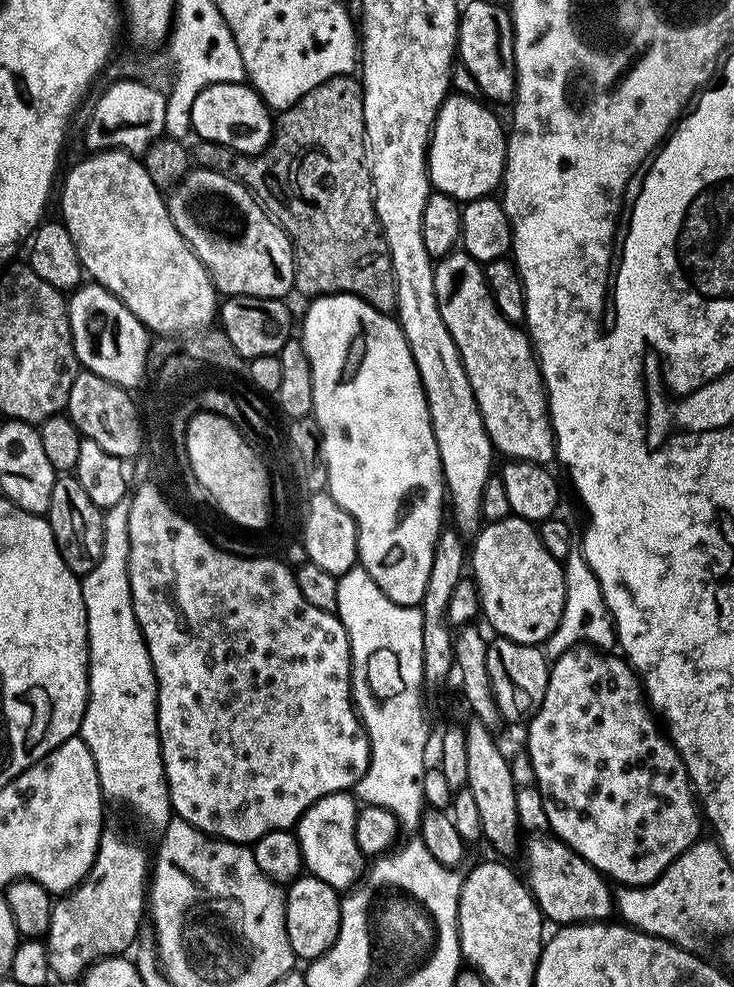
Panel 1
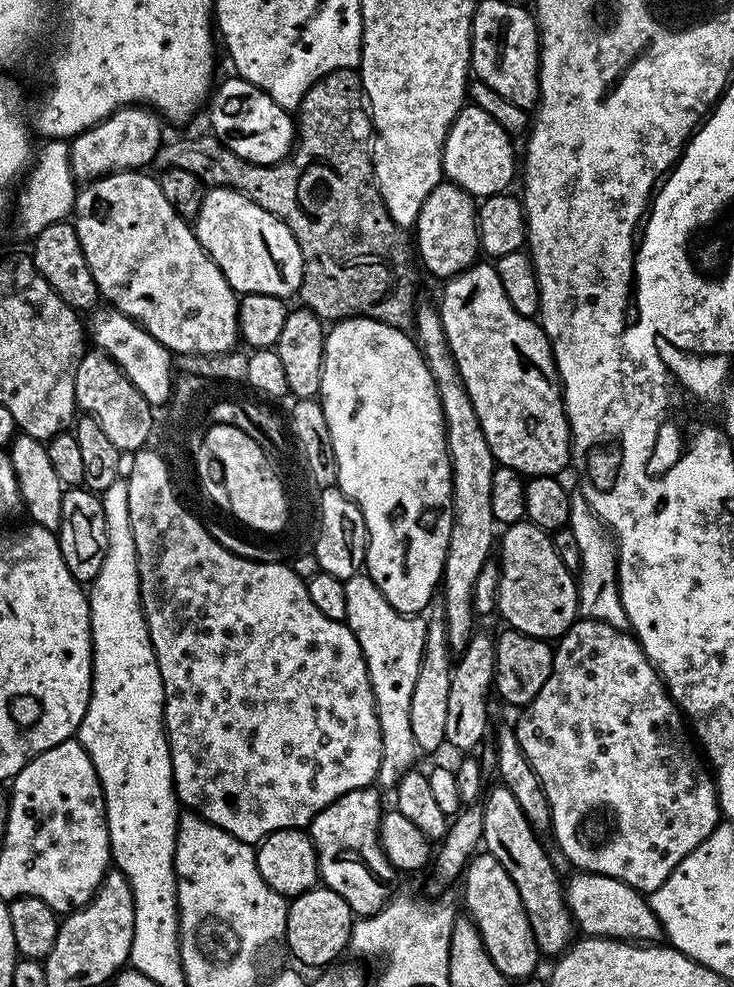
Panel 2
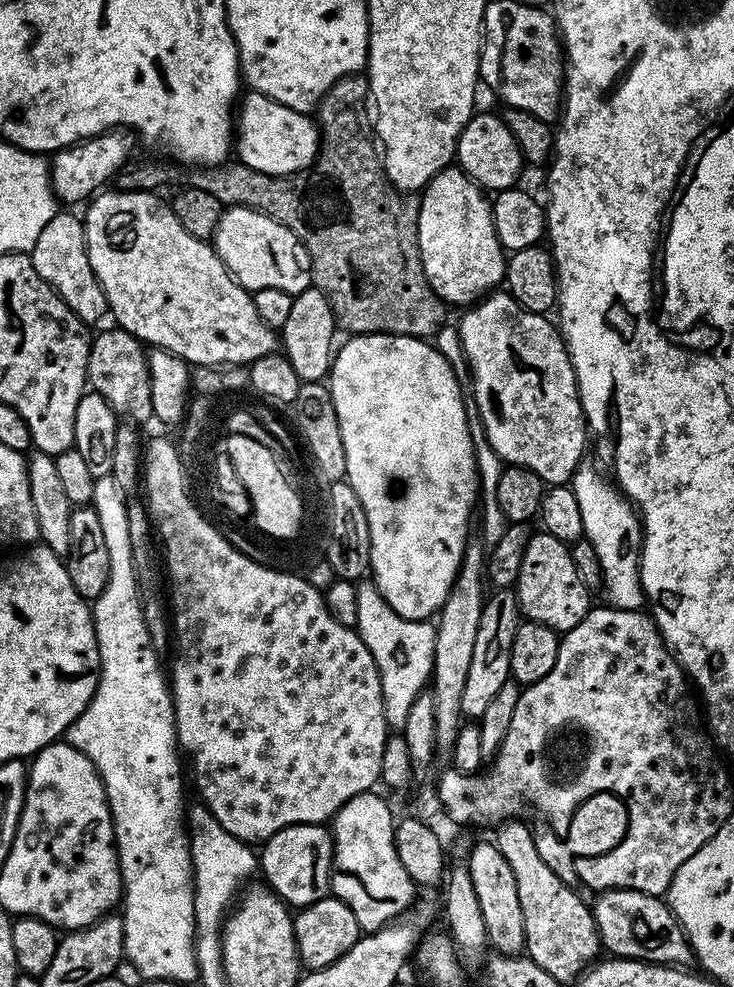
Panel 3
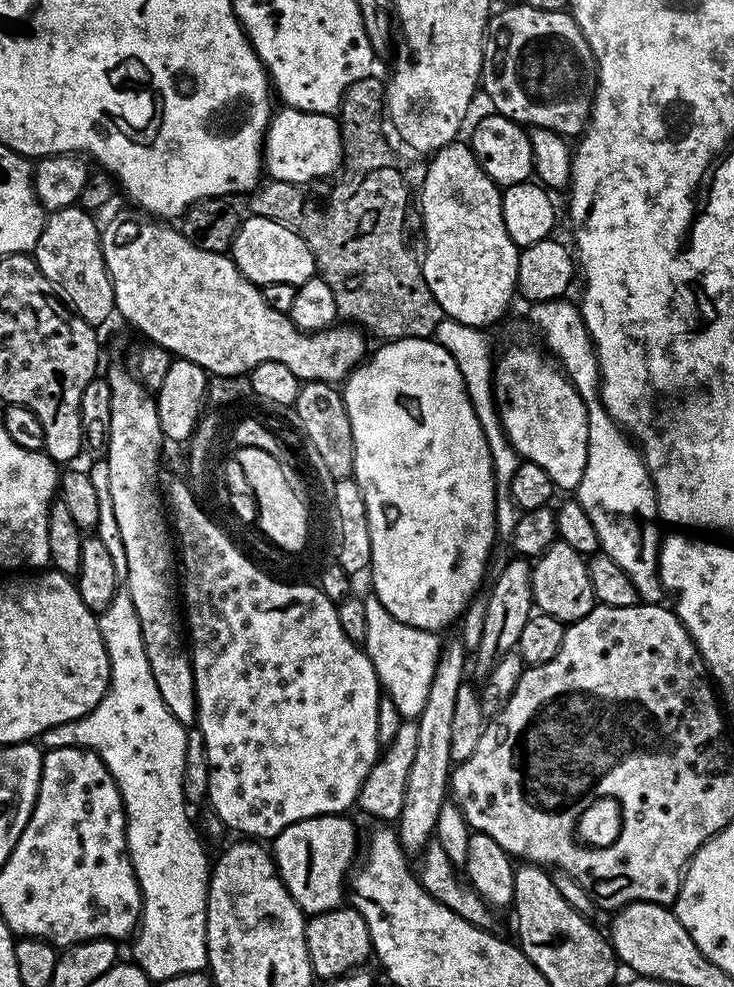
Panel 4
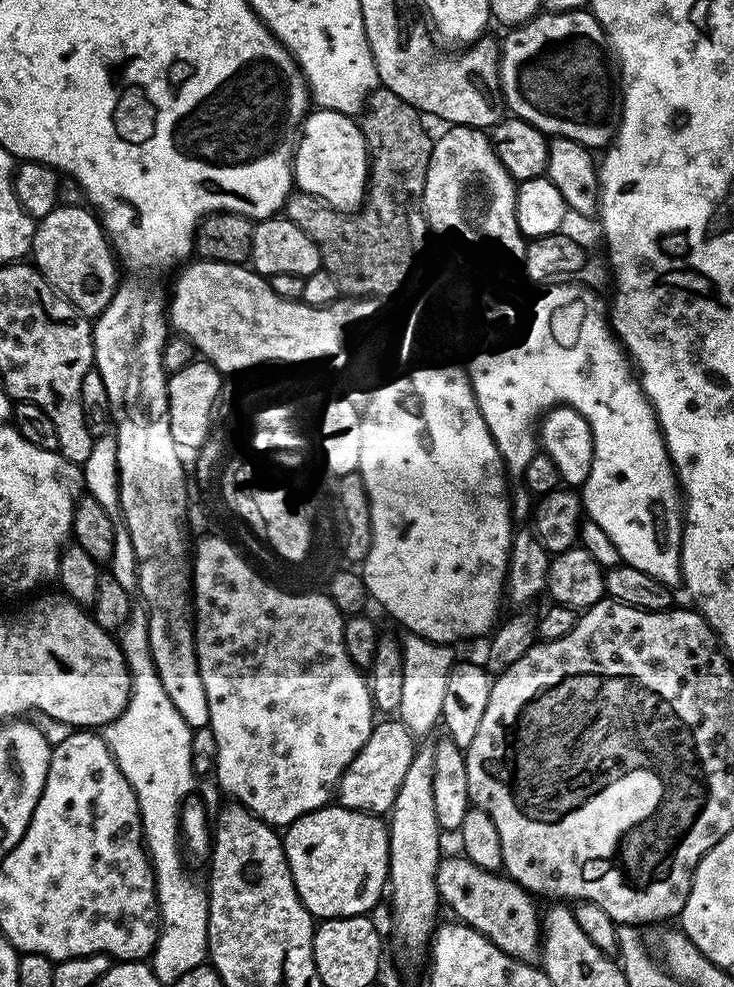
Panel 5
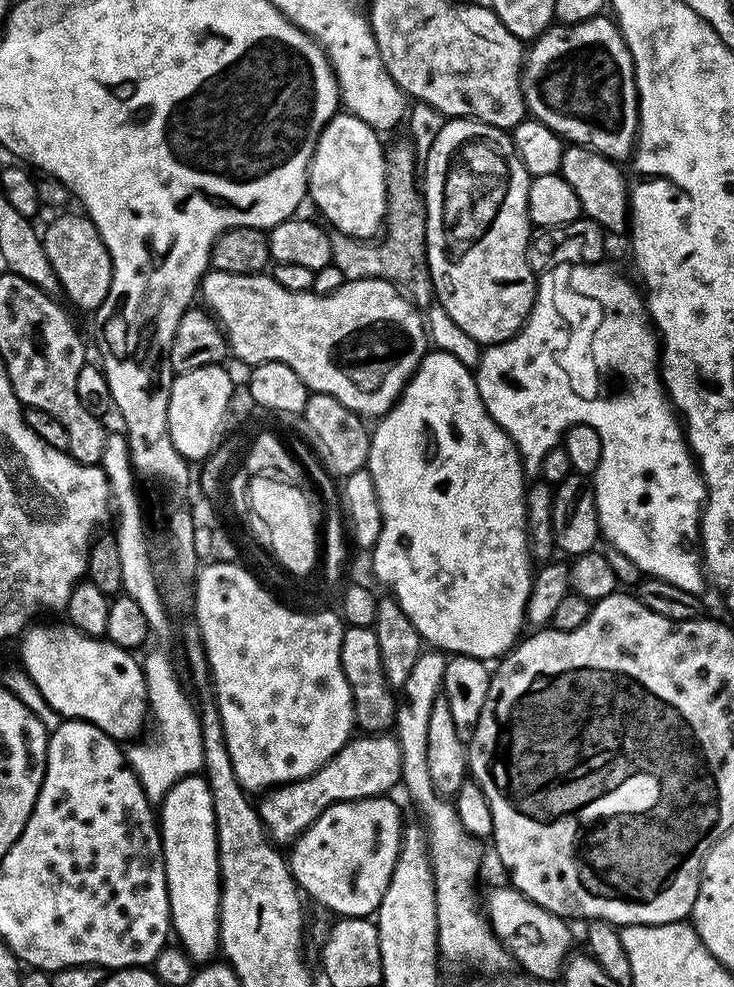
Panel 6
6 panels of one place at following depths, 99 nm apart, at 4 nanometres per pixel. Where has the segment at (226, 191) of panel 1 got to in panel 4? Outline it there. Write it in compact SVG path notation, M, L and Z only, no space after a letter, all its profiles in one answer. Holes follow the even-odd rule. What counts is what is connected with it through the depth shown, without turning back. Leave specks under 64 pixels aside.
M249 215L241 219L240 229L230 249L232 261L249 282L263 286L270 282L286 282L298 285L317 275L314 254L306 242L294 230L274 222L270 218Z

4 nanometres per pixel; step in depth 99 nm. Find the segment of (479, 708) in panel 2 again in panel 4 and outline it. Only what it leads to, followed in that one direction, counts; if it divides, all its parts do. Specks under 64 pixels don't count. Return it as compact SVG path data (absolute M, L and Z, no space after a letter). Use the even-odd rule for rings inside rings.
M512 558L502 574L491 581L487 594L489 601L483 623L482 640L474 651L474 668L476 664L481 674L489 673L504 655L515 649L518 638L522 634L522 626L526 626L526 622L534 614L532 564L524 558Z

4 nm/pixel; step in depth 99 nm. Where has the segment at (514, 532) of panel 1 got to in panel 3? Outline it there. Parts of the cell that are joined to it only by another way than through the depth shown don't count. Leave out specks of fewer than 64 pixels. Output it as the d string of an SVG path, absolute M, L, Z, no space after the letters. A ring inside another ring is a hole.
M543 530L533 531L528 537L514 591L524 620L550 626L558 634L578 626L578 622L582 622L590 611L590 589L584 585L582 578L578 578L571 547Z

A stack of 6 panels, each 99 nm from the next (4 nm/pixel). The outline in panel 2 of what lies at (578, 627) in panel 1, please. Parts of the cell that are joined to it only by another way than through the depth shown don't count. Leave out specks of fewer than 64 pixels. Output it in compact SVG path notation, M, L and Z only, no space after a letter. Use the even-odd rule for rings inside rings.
M576 494L572 496L572 533L576 535L580 551L580 571L578 573L579 615L585 620L601 620L615 628L628 628L626 610L622 606L620 587L616 577L616 545L613 537L602 527L586 498Z

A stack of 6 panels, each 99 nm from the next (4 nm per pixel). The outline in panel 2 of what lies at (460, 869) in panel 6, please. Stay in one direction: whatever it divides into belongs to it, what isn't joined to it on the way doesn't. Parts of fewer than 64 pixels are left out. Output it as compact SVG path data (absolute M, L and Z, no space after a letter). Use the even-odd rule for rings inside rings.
M357 574L344 581L348 629L358 638L358 646L370 674L370 686L376 699L378 726L382 730L382 762L379 783L394 786L413 767L418 757L414 730L410 730L410 698L422 662L425 621L416 614L394 610L378 586L367 574Z

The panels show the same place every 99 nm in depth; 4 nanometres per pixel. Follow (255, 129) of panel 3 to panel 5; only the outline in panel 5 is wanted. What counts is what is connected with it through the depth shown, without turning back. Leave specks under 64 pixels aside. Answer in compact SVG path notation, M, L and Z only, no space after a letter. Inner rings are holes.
M325 108L309 111L308 115L304 117L304 123L298 133L296 154L292 158L292 178L299 191L317 196L338 212L357 211L363 205L368 191L369 167L370 157L364 130L353 117Z

